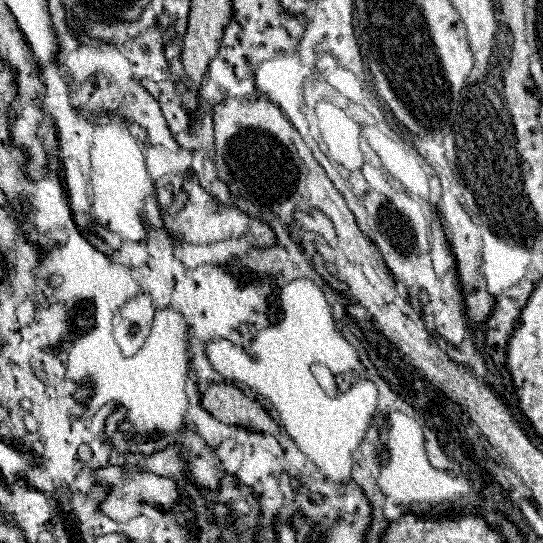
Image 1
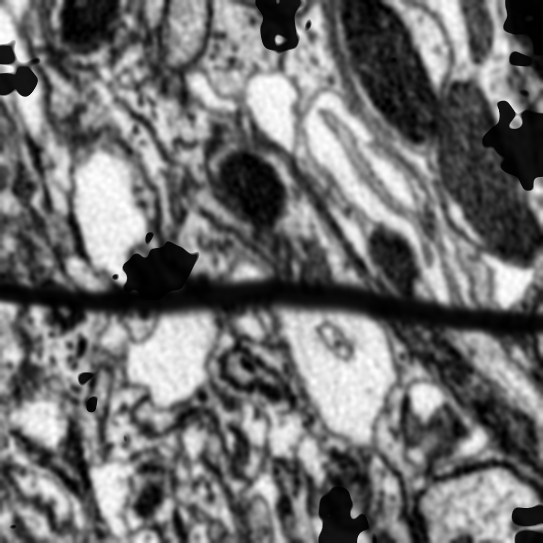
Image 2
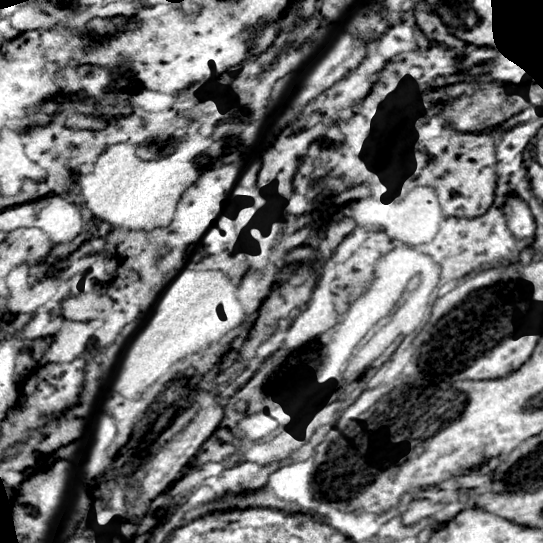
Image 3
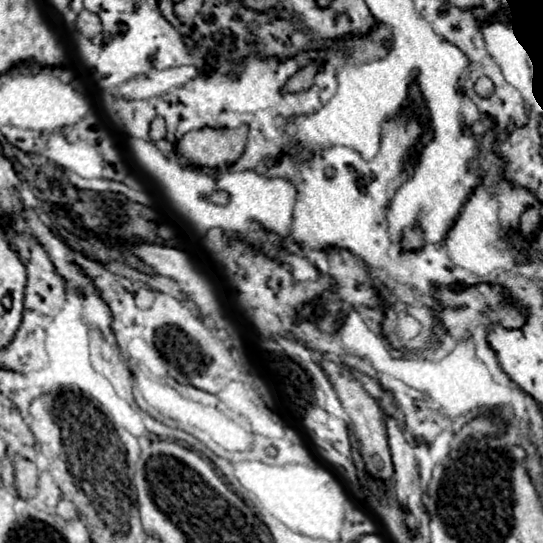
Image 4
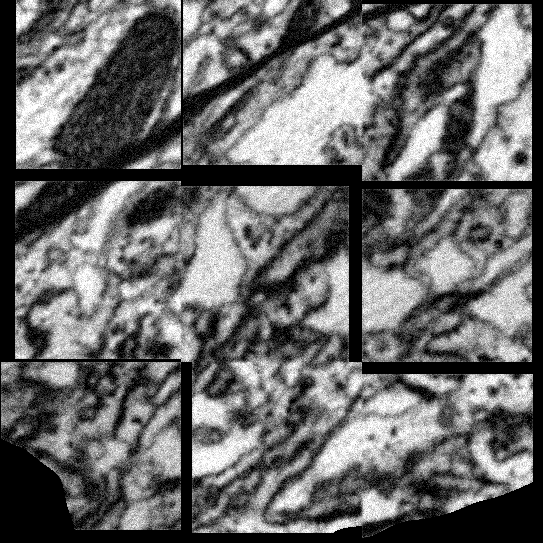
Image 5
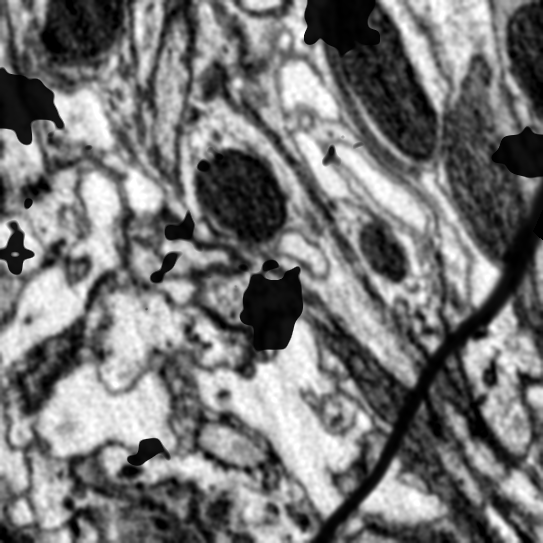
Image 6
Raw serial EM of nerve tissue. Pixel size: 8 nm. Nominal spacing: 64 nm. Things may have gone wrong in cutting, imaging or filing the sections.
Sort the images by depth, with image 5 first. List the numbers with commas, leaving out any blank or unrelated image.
5, 3, 2, 1, 6, 4

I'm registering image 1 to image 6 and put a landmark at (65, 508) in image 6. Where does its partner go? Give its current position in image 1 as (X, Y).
(74, 474)

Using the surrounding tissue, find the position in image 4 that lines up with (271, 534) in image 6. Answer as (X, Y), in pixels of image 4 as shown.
(141, 76)

